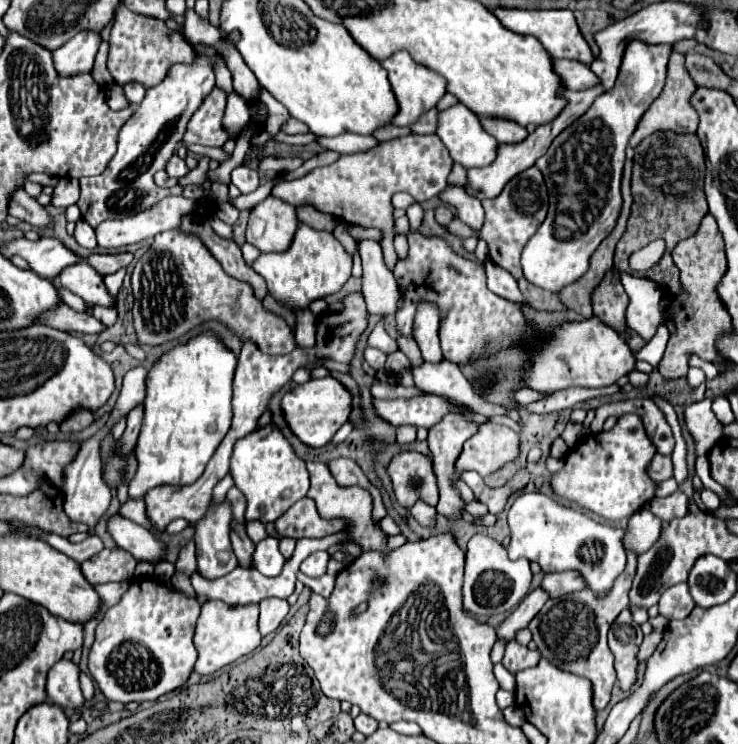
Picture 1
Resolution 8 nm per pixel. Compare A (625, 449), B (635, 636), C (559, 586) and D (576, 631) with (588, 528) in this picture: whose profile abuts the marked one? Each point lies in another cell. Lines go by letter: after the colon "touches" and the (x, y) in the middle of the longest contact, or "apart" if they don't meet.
A: touches (580, 508)
B: apart
C: touches (571, 569)
D: touches (613, 581)

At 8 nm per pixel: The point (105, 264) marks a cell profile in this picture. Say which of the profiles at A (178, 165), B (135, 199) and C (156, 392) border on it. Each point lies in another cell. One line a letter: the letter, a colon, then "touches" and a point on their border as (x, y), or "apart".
A: apart
B: apart
C: apart

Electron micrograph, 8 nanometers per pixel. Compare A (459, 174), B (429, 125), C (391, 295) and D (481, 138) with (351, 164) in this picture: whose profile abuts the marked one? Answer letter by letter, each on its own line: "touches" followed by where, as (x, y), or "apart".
A: touches (449, 173)
B: touches (423, 134)
C: touches (383, 256)
D: touches (445, 147)

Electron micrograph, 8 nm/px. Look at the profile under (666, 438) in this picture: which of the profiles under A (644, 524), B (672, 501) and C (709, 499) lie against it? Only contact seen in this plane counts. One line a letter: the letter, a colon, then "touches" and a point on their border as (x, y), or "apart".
A: apart
B: apart
C: apart

